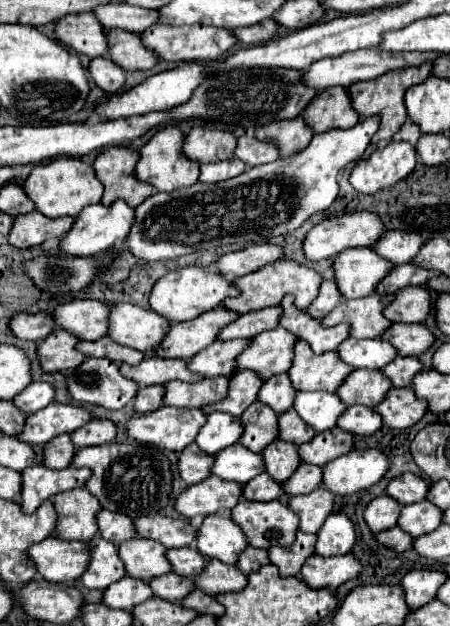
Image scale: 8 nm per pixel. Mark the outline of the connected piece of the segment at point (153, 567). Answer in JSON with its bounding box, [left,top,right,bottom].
[118,538,172,580]

